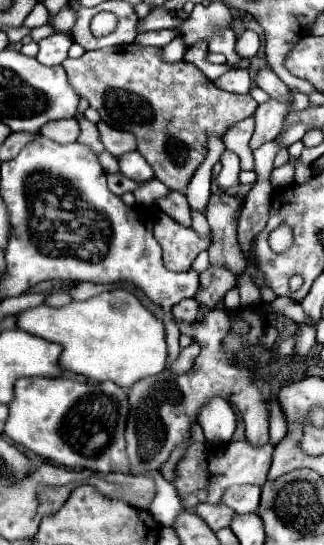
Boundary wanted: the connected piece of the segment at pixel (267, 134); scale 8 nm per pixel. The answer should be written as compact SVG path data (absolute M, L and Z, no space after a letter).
M274 98L266 104L260 104L254 112L256 130L254 130L254 136L250 140L250 148L256 150L264 142L274 140L282 132L282 122L284 122L286 114L288 114L288 104L278 102Z

